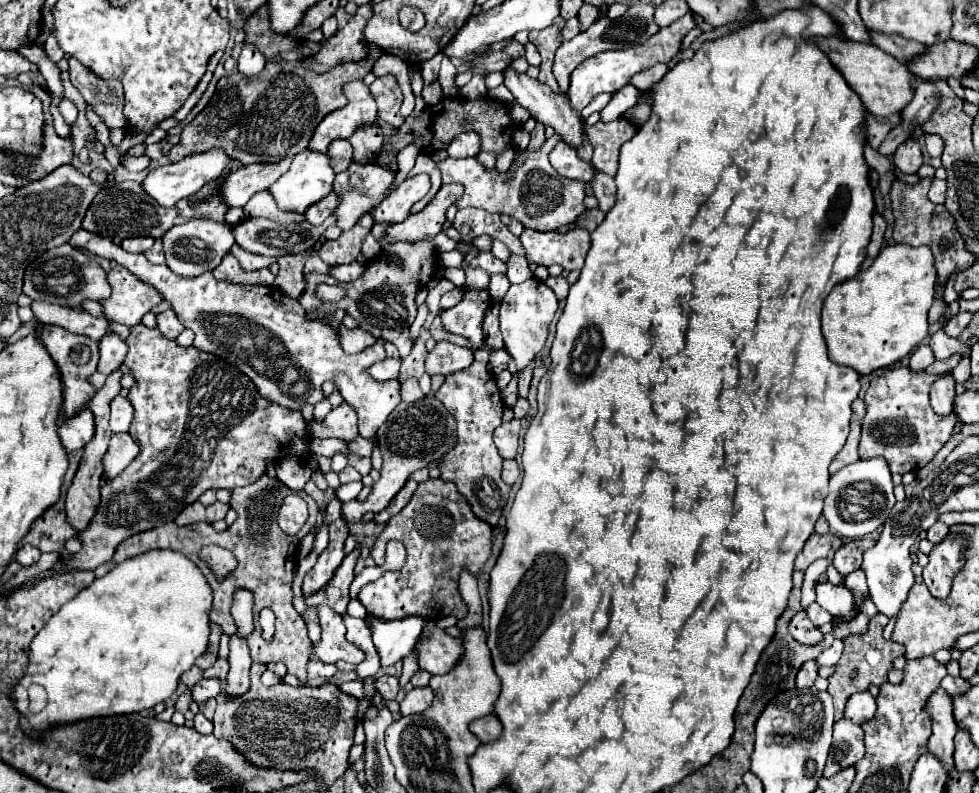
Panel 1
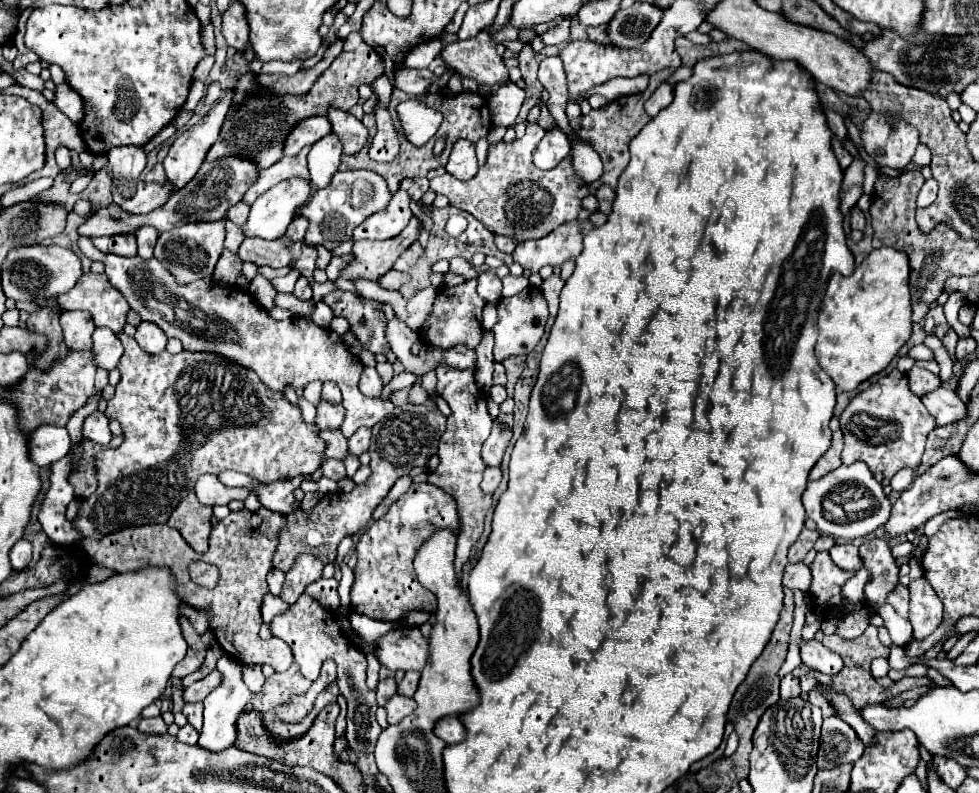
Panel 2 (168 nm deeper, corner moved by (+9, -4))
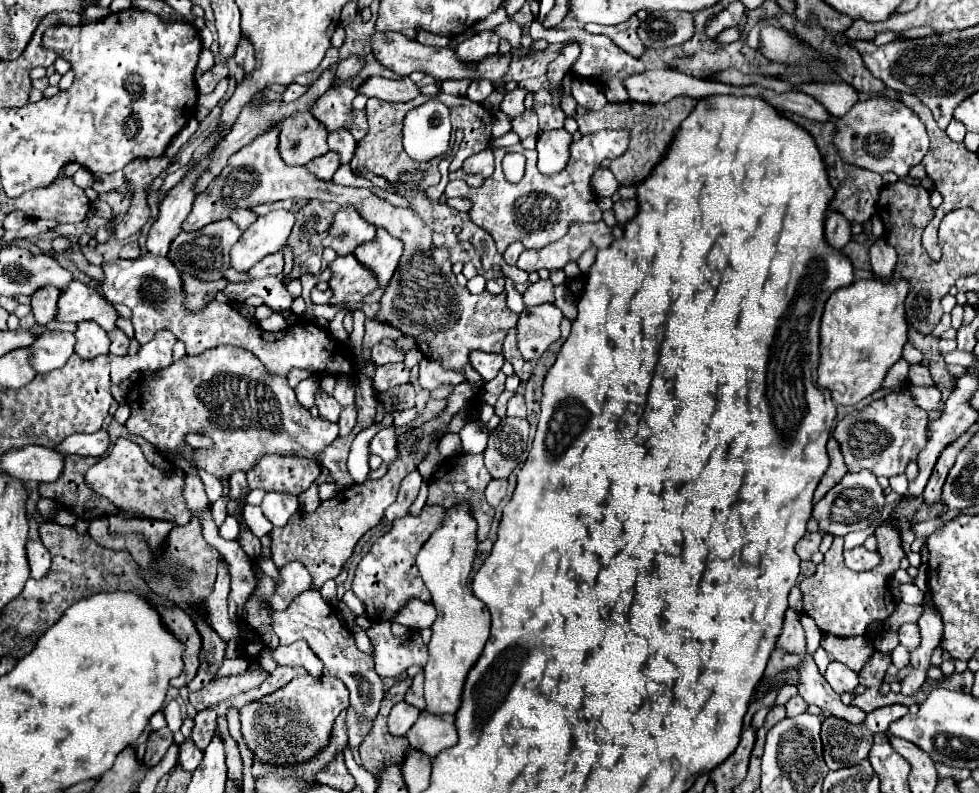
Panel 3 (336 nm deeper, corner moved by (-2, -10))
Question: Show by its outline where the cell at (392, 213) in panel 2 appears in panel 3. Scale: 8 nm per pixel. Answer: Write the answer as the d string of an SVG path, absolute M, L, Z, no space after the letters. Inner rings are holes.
M377 228L377 236L369 244L361 244L355 248L357 260L377 274L381 288L391 280L401 260L401 252L403 252L401 240L389 236L389 232L385 232L383 228Z

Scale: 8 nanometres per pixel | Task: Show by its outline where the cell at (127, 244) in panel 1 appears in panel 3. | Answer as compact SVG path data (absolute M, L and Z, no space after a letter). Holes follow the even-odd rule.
M129 240L119 252L119 258L139 258L139 256L141 256L141 248L137 240Z

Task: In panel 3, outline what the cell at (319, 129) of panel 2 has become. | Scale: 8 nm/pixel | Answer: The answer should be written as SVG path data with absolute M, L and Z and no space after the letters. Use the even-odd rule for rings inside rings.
M311 112L291 114L279 134L279 152L287 164L305 166L309 160L325 154L327 148L327 128Z

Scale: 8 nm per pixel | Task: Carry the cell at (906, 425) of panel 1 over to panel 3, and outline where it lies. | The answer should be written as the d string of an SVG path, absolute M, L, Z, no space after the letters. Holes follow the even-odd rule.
M899 390L887 394L885 398L873 400L857 414L845 416L837 424L833 436L841 444L849 472L859 472L867 468L877 476L891 478L903 474L907 464L917 460L921 448L925 448L927 444L927 430L929 414L913 404L913 396L909 396L907 390Z

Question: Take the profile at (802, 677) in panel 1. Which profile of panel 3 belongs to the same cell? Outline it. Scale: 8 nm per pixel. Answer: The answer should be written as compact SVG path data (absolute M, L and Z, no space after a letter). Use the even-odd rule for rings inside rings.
M797 694L797 696L793 696L787 704L785 704L785 708L787 708L787 716L799 716L801 712L805 712L807 710L807 704L801 700L801 696Z

